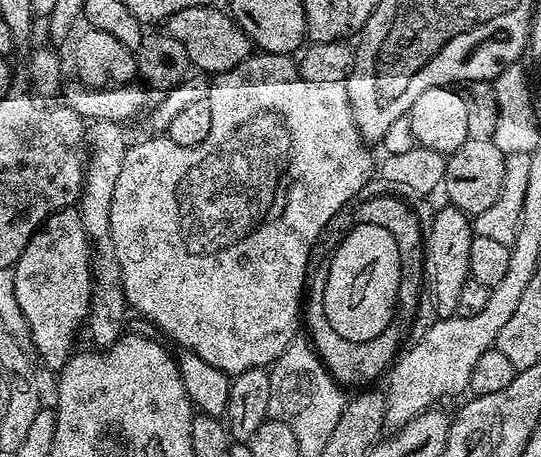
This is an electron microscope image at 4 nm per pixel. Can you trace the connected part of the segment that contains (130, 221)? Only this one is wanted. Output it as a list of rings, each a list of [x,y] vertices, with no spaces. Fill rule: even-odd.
[[[252,54],[244,62],[240,62],[232,70],[219,72],[212,80],[212,130],[208,130],[208,138],[200,142],[200,146],[176,146],[170,137],[165,134],[154,134],[151,140],[142,140],[139,144],[131,143],[124,154],[124,166],[120,166],[120,179],[116,181],[116,194],[112,194],[112,246],[116,250],[116,258],[120,262],[120,274],[122,275],[122,289],[126,295],[127,305],[139,313],[139,317],[145,318],[157,326],[163,337],[171,336],[178,343],[179,349],[186,349],[198,354],[200,358],[208,362],[210,366],[225,372],[228,377],[239,376],[244,370],[253,368],[266,368],[273,365],[280,353],[290,345],[300,328],[300,309],[304,304],[304,289],[306,287],[306,267],[310,252],[314,245],[323,239],[322,231],[330,224],[330,219],[365,186],[370,180],[370,175],[376,172],[376,156],[369,152],[367,141],[362,139],[358,132],[356,122],[352,118],[352,106],[348,102],[348,92],[343,82],[308,82],[298,73],[297,63],[290,56],[271,56],[269,54]]]

